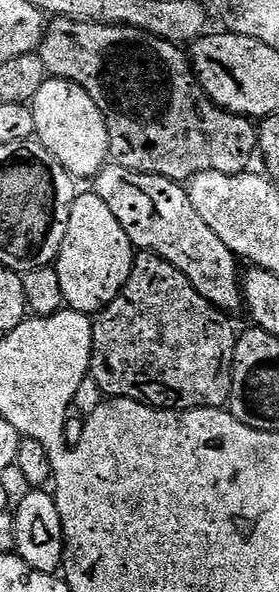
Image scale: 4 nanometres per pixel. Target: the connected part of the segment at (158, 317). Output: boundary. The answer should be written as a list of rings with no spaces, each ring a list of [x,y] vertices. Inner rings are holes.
[[[148,252],[138,253],[135,262],[131,268],[131,276],[127,276],[127,284],[123,284],[119,296],[115,296],[113,303],[96,315],[94,322],[97,323],[93,326],[93,359],[89,362],[94,384],[110,399],[130,398],[145,403],[146,407],[158,410],[197,410],[200,406],[224,407],[229,400],[229,390],[235,385],[234,371],[229,371],[229,365],[234,365],[235,362],[235,333],[233,334],[232,324],[224,322],[221,319],[224,318],[222,311],[210,306],[209,301],[190,284],[187,276],[183,276],[183,272],[179,272],[174,266],[165,264],[149,266],[155,262],[155,258]]]

